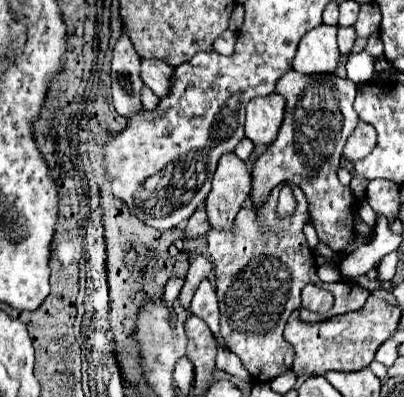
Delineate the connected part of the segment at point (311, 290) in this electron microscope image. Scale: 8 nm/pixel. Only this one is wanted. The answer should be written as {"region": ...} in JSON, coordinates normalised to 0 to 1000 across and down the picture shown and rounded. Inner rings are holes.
{"region":[[[755,718],[745,748],[750,748],[750,773],[765,783],[804,788],[824,773],[824,743],[785,718]]]}

